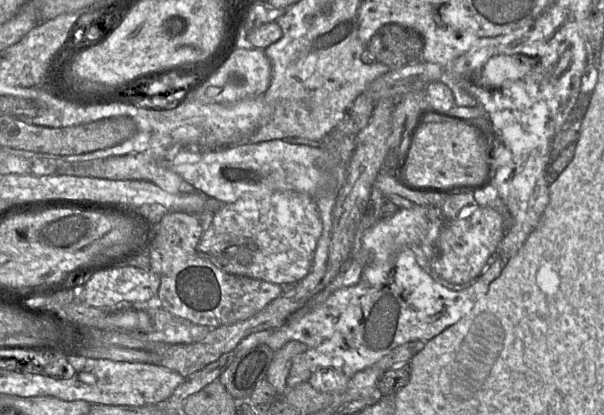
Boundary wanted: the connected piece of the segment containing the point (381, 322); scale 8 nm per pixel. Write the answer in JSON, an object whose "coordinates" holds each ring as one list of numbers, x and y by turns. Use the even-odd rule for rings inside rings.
{"coordinates":[[405,248,395,256,389,278,379,283,378,286,364,279,363,266,360,264,361,278,357,284,337,289,325,301,307,312,298,322,289,323,288,320,278,329,262,330,250,334,239,343,239,350,246,350,258,344,267,344,275,353,291,341,305,344,306,353,297,355,292,361,291,371,287,378,288,389,308,382,312,373,319,368,336,369,351,378,357,372,373,366,395,348,413,341,426,343,453,326,485,294,489,284,501,274,505,264,506,261,503,259,495,258,472,283,461,289,451,289,440,283,431,270,425,271,418,264,411,248]]}

